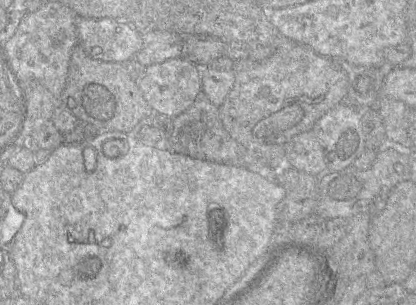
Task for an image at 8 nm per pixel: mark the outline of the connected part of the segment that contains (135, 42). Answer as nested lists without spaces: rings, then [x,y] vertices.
[[[78,18],[78,45],[91,58],[127,63],[143,44],[143,34],[125,20]]]

